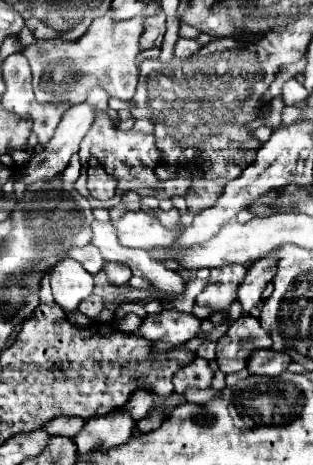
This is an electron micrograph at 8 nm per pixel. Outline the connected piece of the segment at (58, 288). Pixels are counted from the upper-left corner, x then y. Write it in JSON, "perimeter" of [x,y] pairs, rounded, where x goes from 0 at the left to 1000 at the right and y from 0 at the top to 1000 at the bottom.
{"perimeter":[[[208,553],[163,583],[163,622],[182,656],[208,669],[240,669],[246,656],[291,634],[297,591],[278,587],[252,561]]]}

